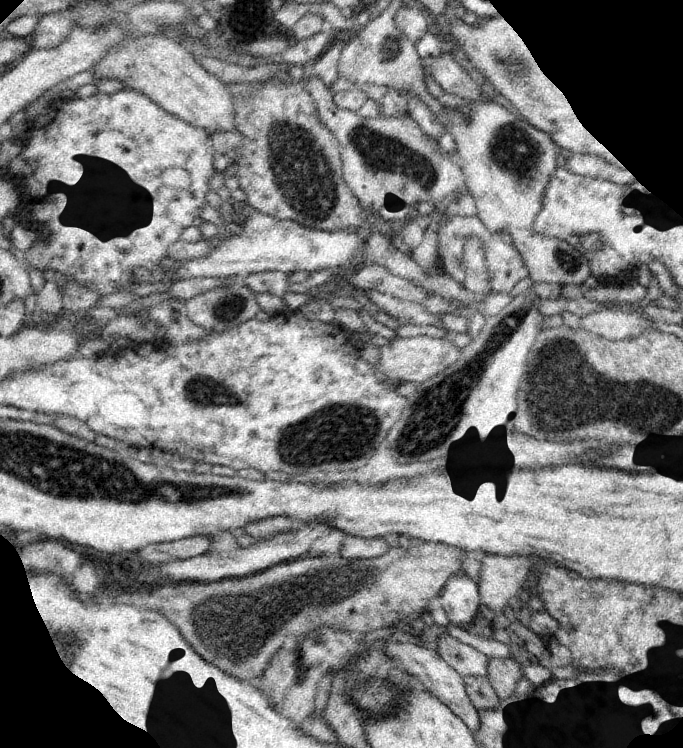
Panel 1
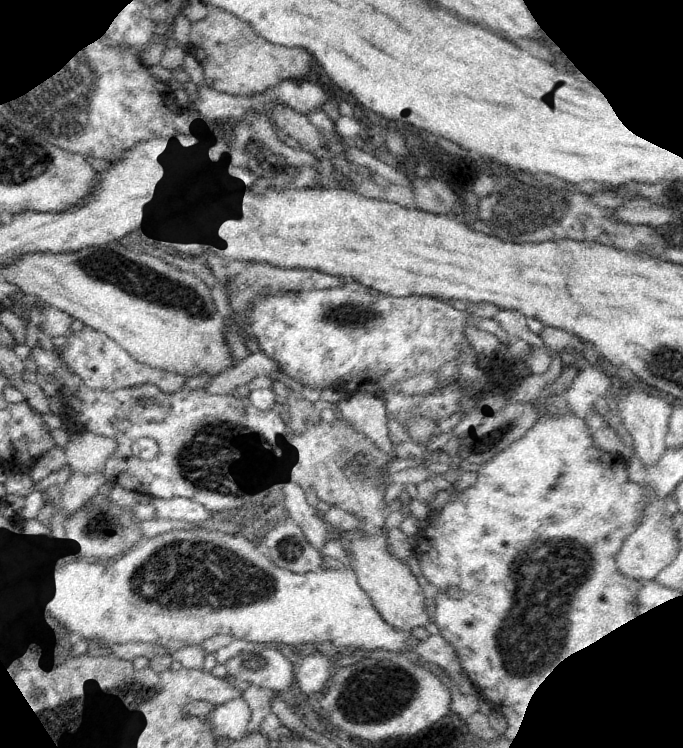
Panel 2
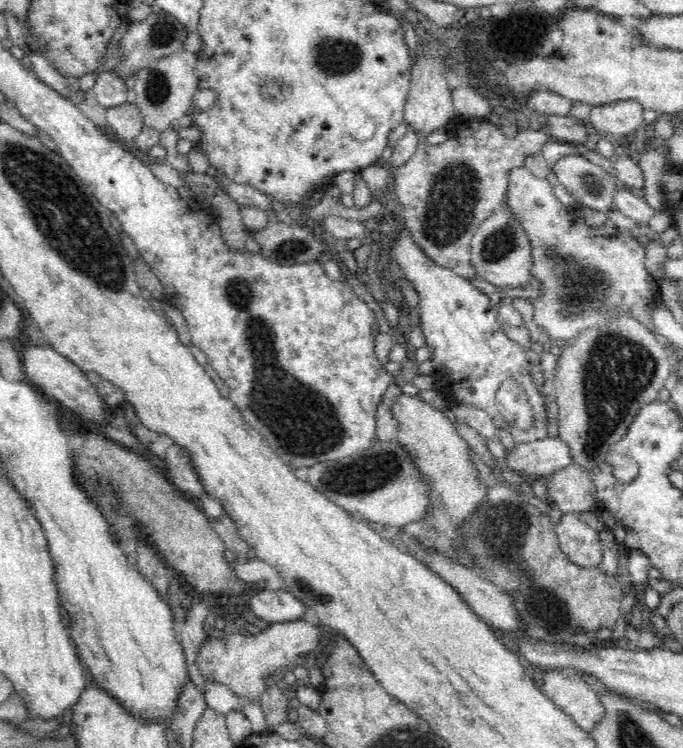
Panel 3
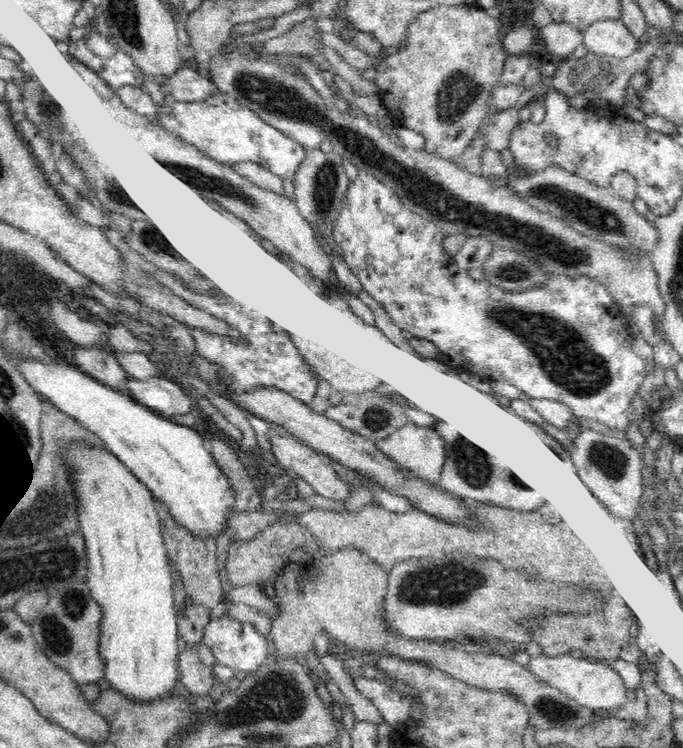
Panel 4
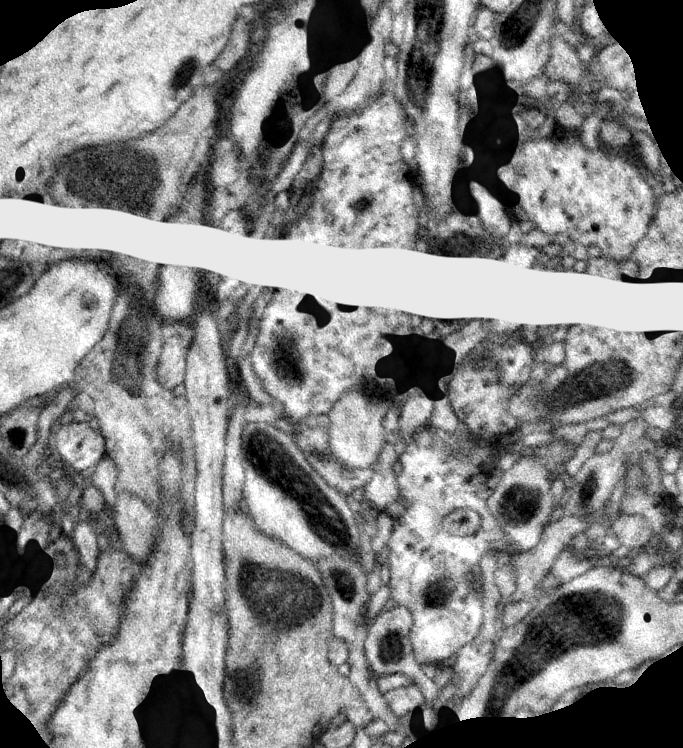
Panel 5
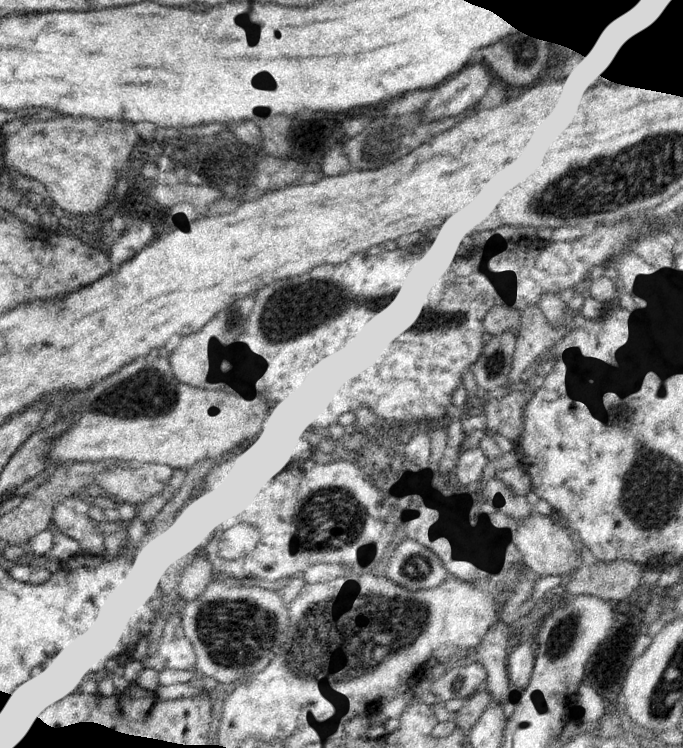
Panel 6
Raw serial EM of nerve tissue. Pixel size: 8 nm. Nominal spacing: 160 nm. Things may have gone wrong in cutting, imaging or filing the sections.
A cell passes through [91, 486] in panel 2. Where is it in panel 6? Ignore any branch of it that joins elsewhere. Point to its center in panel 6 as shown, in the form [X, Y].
[197, 575]

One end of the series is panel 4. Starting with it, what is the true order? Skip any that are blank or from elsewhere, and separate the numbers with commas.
4, 5, 1, 3, 6, 2

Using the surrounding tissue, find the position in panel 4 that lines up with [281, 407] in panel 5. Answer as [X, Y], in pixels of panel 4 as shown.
[323, 429]

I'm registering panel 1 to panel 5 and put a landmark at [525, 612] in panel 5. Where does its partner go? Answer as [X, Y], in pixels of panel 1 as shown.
[524, 130]

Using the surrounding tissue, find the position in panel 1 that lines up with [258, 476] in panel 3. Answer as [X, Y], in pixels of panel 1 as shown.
[351, 500]

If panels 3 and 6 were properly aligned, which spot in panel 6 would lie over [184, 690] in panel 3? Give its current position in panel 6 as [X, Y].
[83, 96]

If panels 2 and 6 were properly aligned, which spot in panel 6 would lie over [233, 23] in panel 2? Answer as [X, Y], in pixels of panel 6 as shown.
[28, 134]

